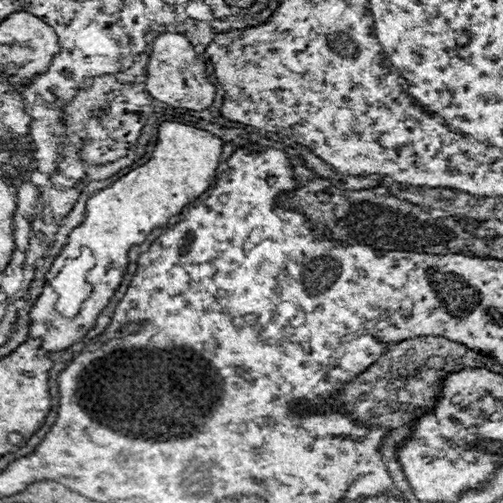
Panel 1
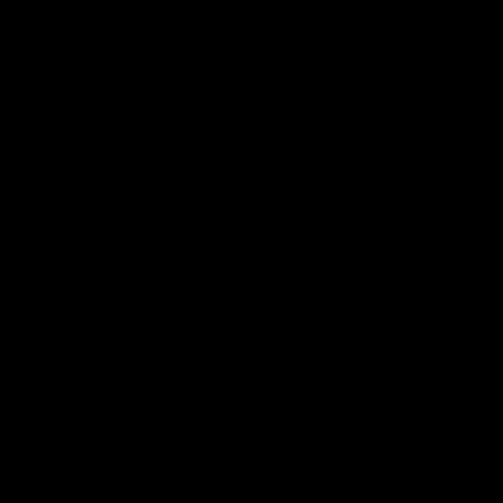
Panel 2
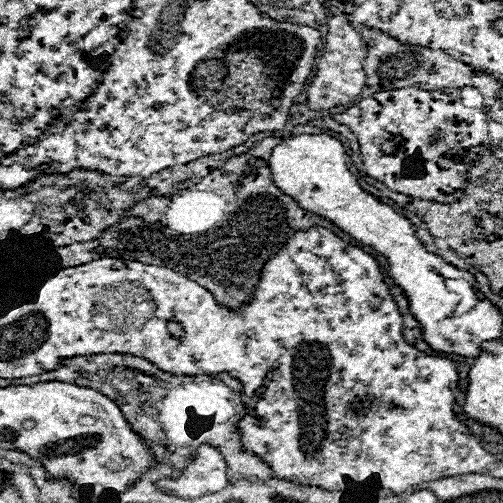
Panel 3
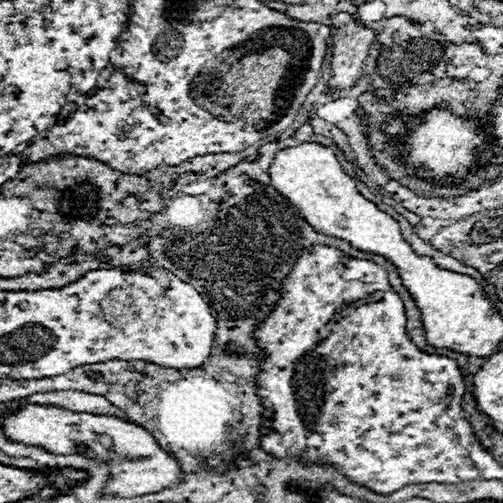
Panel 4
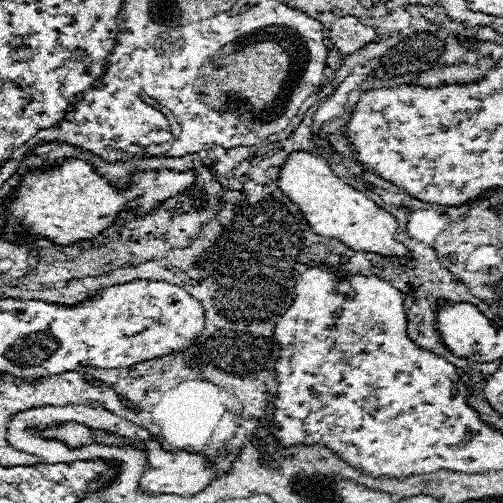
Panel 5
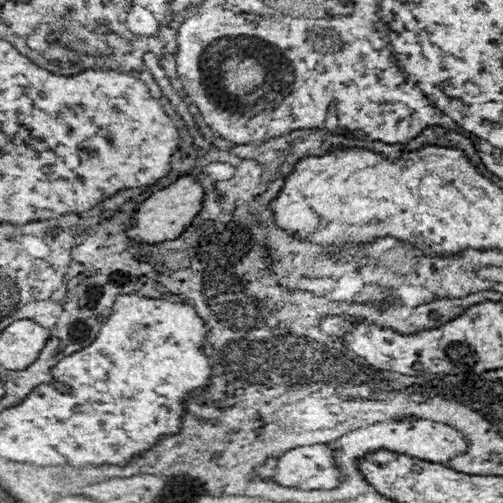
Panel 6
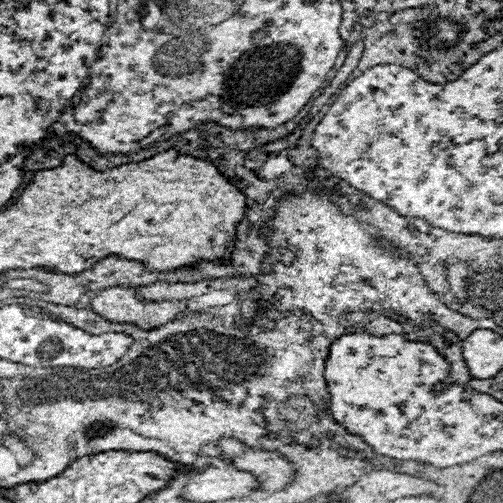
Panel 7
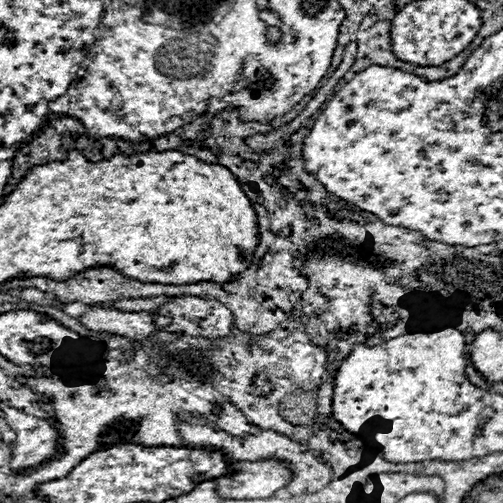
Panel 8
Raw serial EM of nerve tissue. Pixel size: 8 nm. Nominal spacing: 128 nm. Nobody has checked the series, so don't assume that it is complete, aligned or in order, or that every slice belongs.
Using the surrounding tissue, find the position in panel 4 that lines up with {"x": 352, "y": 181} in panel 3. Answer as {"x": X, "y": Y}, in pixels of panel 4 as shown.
{"x": 352, "y": 185}

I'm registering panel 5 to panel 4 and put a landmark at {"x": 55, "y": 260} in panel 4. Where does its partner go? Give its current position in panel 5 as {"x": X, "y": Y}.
{"x": 54, "y": 261}

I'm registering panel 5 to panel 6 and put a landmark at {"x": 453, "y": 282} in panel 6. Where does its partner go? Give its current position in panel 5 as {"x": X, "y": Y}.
{"x": 51, "y": 284}

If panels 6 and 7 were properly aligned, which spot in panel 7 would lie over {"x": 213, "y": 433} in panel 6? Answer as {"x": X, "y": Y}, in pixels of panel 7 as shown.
{"x": 294, "y": 435}

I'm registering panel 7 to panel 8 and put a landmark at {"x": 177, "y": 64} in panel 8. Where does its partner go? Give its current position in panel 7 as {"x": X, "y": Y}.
{"x": 177, "y": 65}

